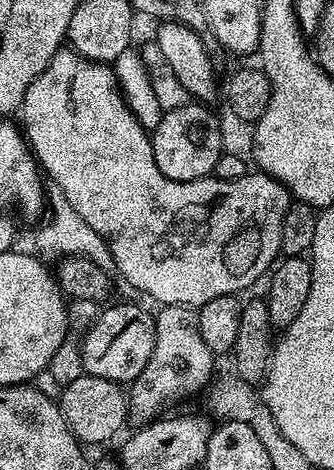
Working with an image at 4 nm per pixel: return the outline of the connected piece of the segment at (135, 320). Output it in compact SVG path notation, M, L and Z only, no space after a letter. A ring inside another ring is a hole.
M115 304L105 309L83 336L83 345L79 348L79 356L83 359L82 371L88 376L109 378L120 386L130 385L141 370L145 370L145 362L149 362L154 345L154 315L135 304Z

